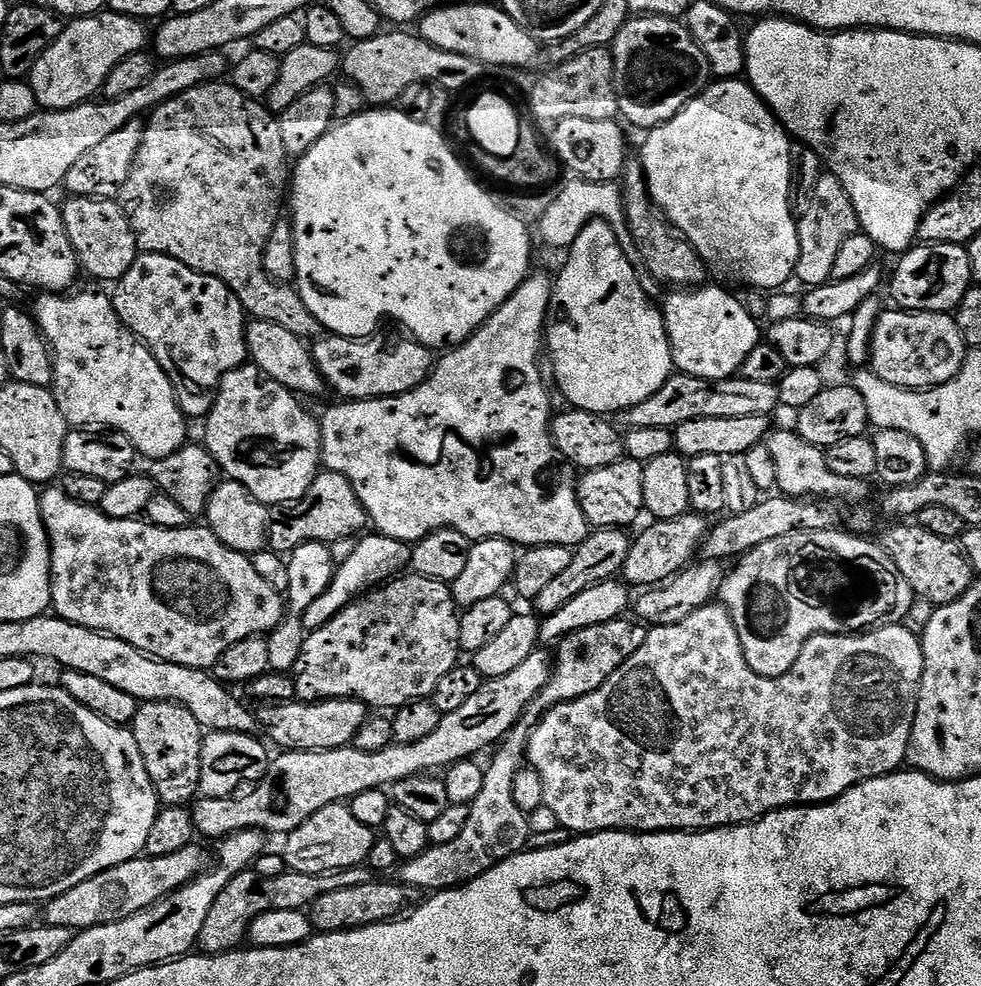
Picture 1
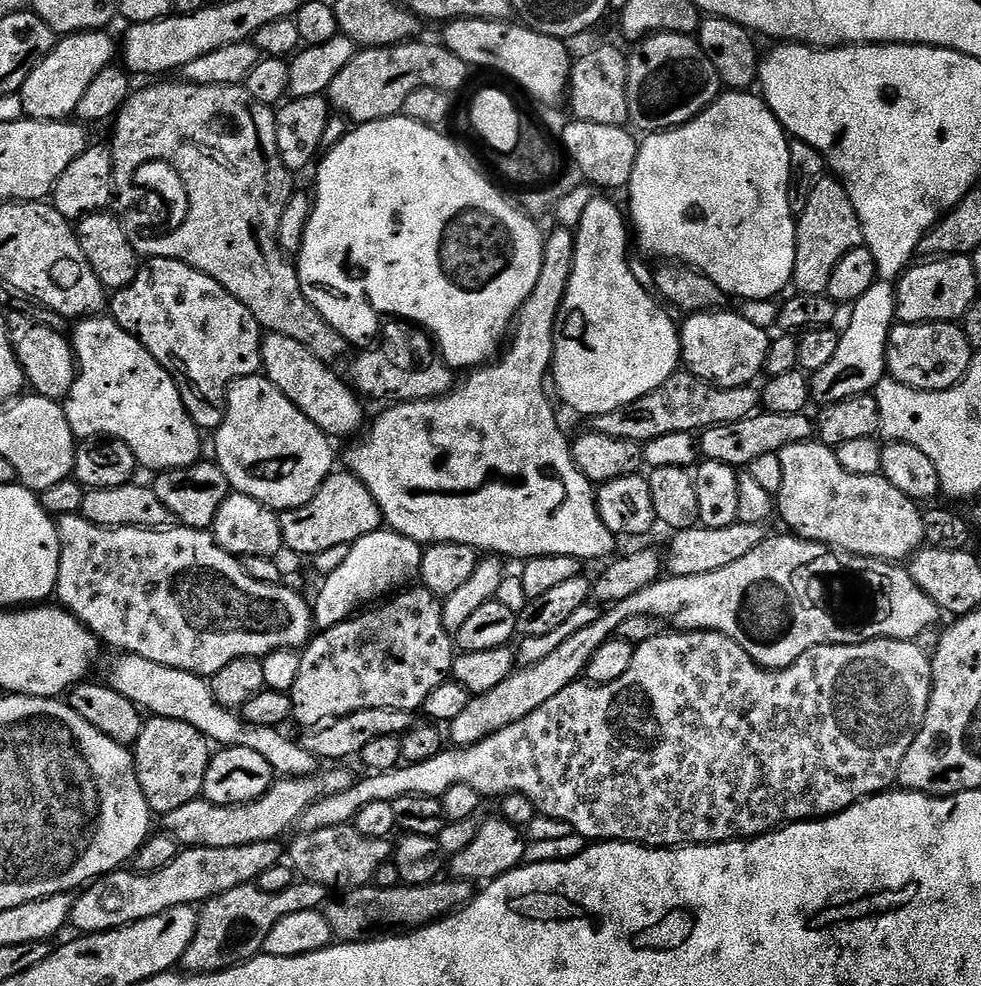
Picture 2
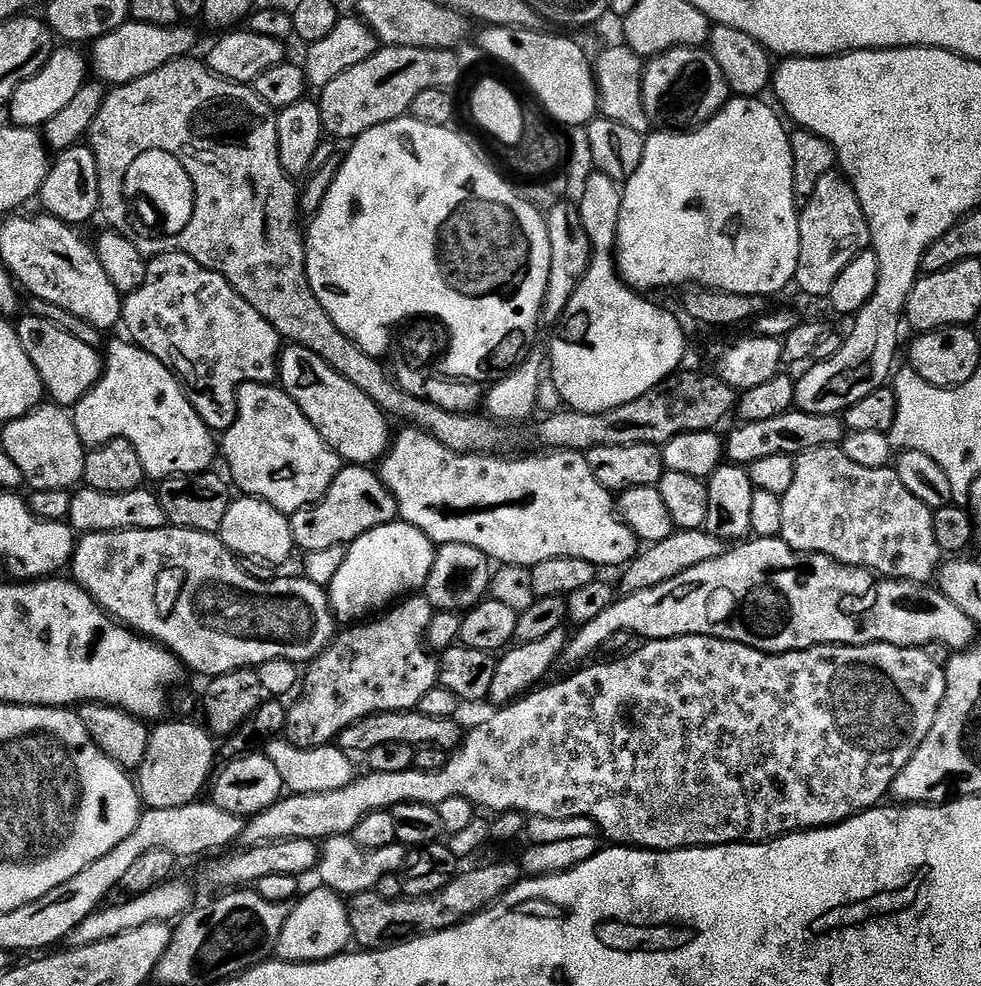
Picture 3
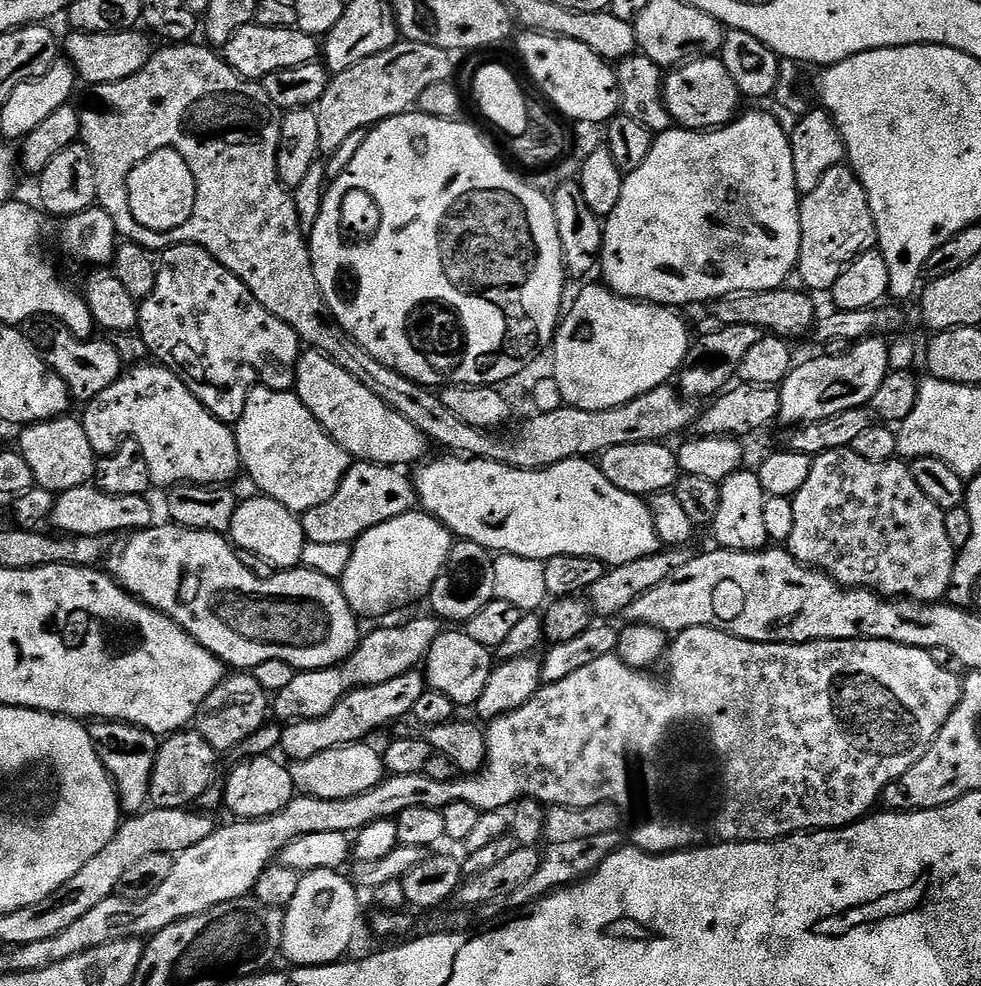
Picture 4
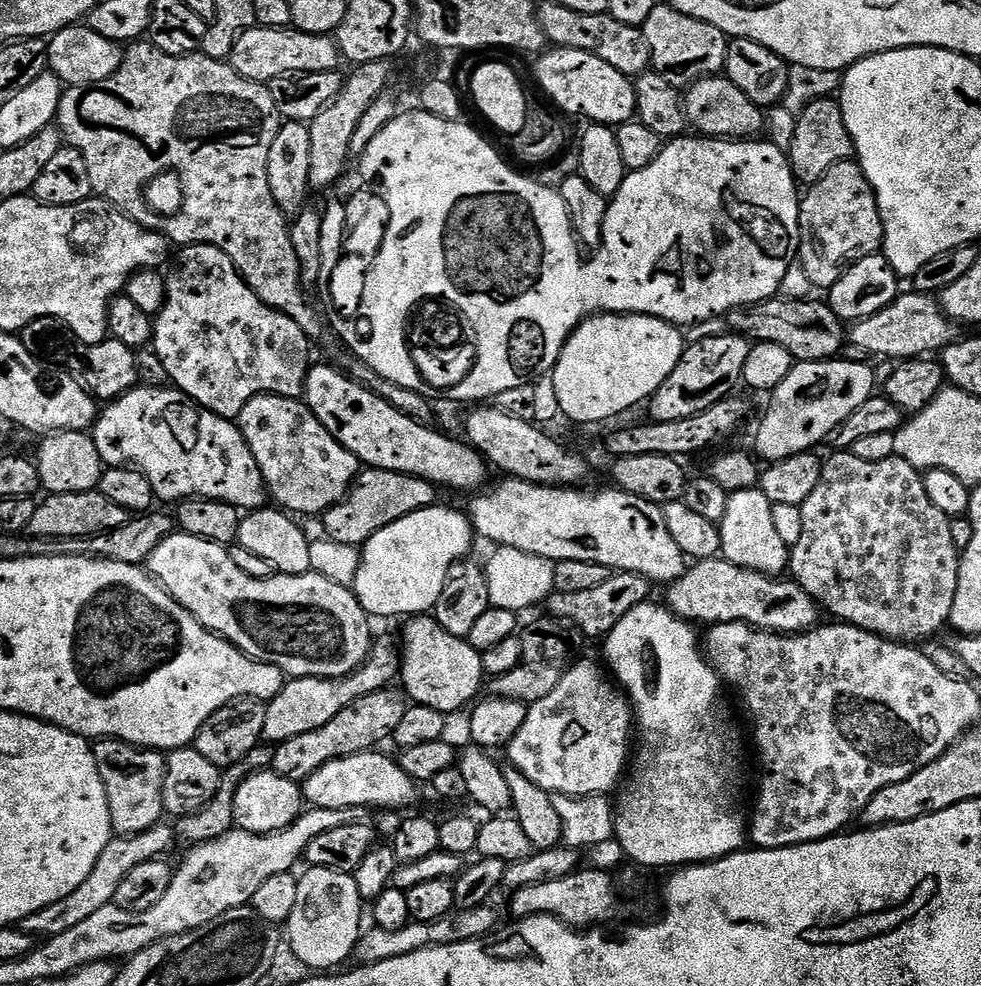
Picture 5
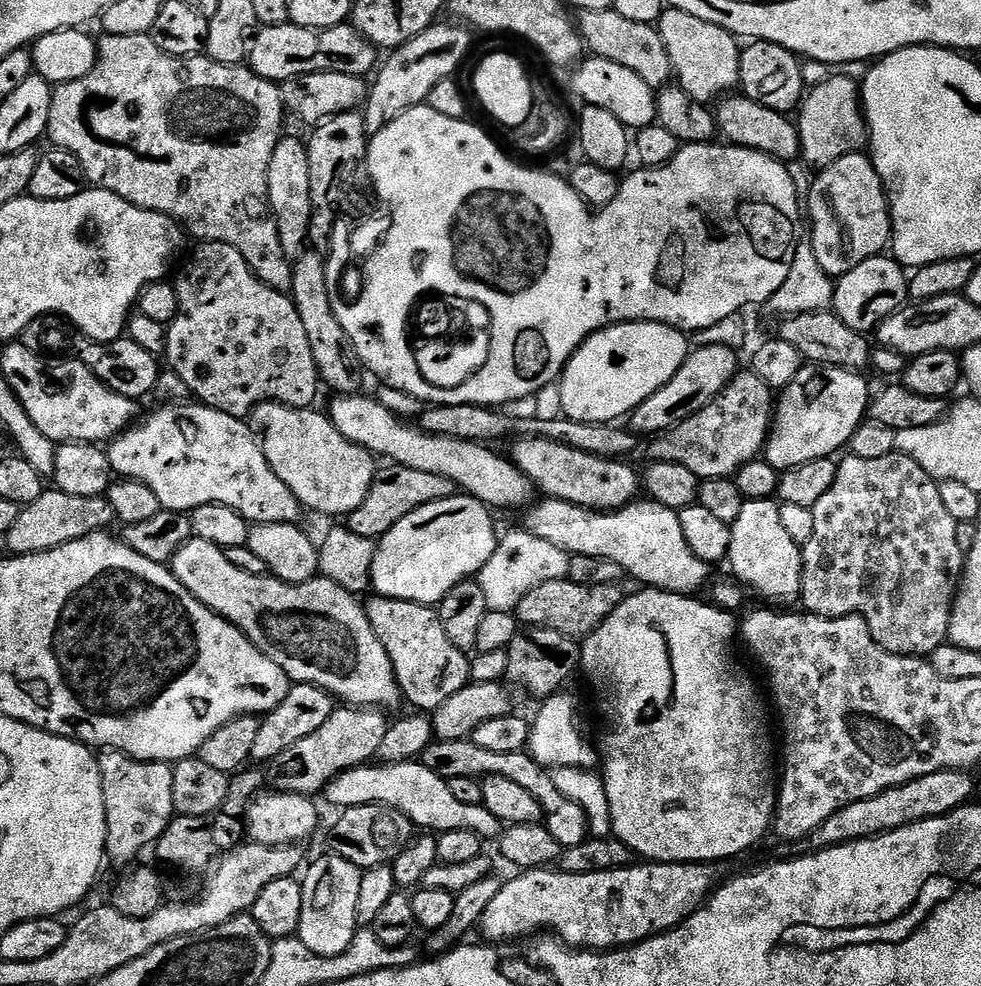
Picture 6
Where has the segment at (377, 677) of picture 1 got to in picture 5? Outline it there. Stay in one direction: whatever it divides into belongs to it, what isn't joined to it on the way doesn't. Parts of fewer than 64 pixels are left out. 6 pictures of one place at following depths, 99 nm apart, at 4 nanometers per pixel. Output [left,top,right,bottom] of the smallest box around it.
[271,690,409,782]

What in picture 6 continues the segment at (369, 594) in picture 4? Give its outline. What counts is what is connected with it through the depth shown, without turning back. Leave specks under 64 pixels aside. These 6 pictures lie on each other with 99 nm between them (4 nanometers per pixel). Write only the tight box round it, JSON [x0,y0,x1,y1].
[371,494,498,606]

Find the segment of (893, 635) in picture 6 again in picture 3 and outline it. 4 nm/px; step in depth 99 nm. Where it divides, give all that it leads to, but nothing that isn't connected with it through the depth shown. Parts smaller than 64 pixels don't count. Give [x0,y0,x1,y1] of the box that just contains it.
[780,446,942,582]

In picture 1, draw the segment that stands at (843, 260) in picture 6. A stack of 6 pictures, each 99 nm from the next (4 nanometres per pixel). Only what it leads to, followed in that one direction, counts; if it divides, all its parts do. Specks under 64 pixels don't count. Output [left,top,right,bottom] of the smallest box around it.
[795,174,861,289]

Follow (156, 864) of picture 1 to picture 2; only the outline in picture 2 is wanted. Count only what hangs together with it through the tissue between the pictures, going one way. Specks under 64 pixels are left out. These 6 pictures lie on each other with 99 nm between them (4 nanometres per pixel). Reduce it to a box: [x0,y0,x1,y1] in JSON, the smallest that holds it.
[71,840,280,930]

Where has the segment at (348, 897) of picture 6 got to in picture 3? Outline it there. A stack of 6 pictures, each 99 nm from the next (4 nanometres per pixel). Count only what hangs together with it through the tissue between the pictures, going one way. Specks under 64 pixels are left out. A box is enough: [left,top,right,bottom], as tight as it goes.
[276,886,352,962]

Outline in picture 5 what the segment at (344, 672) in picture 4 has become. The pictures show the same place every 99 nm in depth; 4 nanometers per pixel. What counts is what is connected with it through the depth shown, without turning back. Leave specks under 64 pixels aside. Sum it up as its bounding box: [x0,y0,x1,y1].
[264,635,402,746]

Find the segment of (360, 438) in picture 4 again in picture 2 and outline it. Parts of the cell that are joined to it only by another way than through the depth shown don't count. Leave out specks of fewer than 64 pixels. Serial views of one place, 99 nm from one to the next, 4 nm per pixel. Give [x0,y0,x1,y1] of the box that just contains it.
[260,332,364,438]

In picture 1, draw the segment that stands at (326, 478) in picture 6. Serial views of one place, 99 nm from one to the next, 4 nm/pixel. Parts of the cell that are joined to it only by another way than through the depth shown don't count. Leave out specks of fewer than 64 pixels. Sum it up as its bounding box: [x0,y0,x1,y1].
[203,366,322,506]

